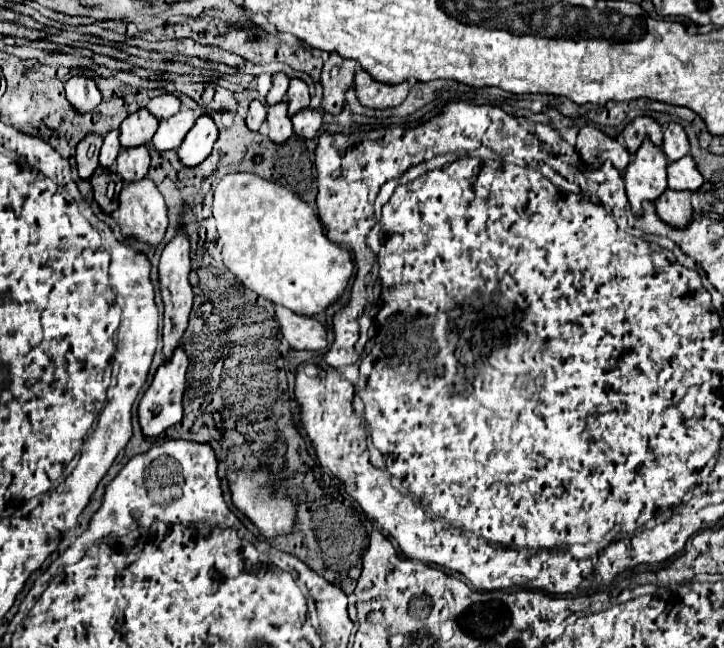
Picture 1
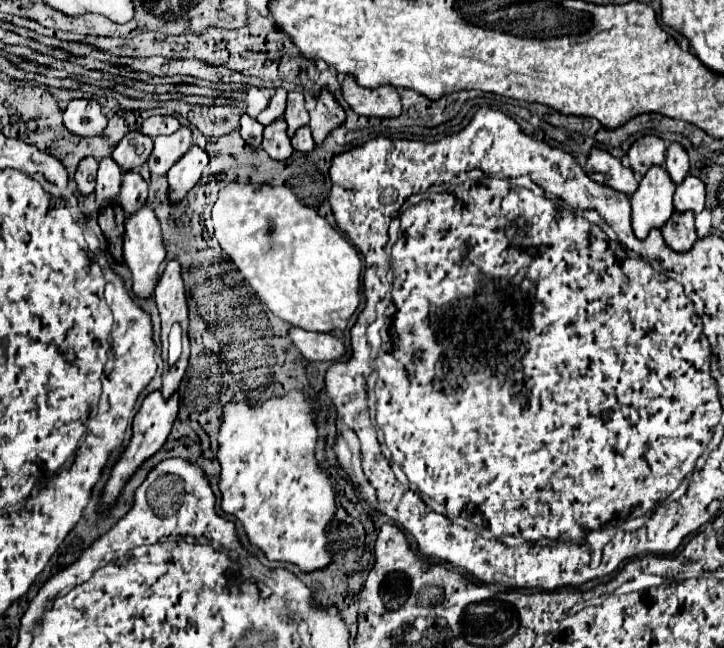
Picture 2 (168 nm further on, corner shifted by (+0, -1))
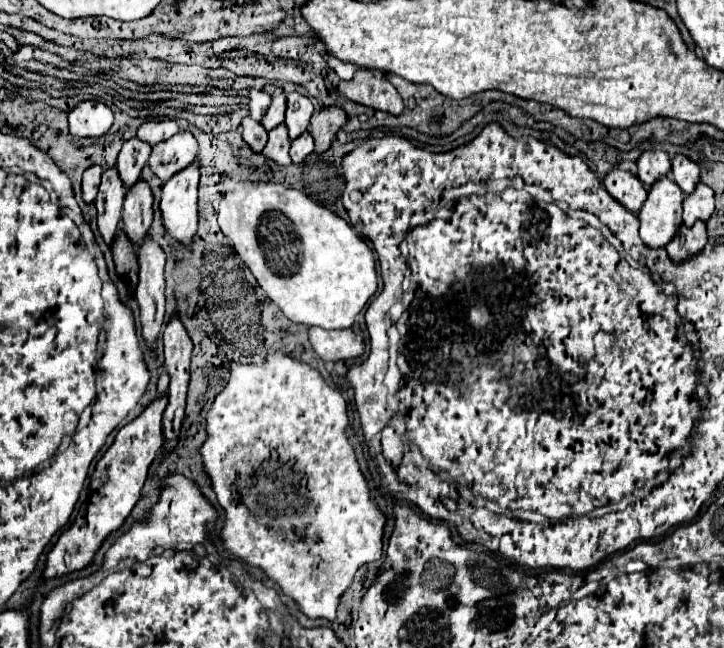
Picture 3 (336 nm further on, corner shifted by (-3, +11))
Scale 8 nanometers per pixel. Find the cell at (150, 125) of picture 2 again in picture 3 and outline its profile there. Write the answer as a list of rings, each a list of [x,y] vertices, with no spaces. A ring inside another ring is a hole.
[[[162,118],[162,120],[146,120],[140,128],[138,128],[138,132],[136,132],[136,136],[140,138],[140,140],[144,140],[144,142],[148,142],[148,144],[158,144],[160,140],[166,140],[166,138],[170,138],[170,136],[174,136],[178,132],[178,124],[176,124],[176,120],[172,120],[172,118]]]

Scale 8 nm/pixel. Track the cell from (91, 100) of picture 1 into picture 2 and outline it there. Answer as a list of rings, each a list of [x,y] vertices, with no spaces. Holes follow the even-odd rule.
[[[71,100],[63,114],[63,124],[77,136],[101,136],[107,118],[97,100]]]

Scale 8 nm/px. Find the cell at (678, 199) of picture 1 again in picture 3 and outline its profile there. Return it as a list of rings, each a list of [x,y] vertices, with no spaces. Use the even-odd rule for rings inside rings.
[[[698,220],[694,226],[680,226],[674,240],[670,240],[670,244],[666,244],[666,252],[670,258],[674,258],[674,262],[686,260],[686,256],[694,256],[696,250],[702,250],[704,244],[708,242],[706,236],[706,224],[702,220]]]

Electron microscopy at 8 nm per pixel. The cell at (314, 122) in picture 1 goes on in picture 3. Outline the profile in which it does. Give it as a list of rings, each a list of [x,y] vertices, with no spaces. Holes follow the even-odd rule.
[[[304,132],[300,134],[296,140],[292,140],[292,148],[290,148],[290,156],[292,156],[292,162],[304,162],[304,158],[314,150],[314,140],[312,140],[312,134],[310,132]]]

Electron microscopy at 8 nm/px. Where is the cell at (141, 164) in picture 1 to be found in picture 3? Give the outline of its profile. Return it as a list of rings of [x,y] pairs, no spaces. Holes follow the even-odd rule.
[[[140,178],[126,192],[122,230],[134,244],[138,244],[146,236],[150,224],[152,224],[152,190],[148,182]]]

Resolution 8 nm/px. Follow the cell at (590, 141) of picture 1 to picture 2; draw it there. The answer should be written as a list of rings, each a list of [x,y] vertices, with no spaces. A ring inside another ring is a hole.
[[[593,148],[585,170],[589,174],[591,172],[601,174],[601,176],[589,176],[589,178],[593,178],[597,184],[603,184],[617,192],[623,192],[625,196],[631,196],[639,184],[639,178],[635,178],[631,168],[625,168],[621,164],[621,160],[613,158],[609,152],[603,152],[599,148]]]

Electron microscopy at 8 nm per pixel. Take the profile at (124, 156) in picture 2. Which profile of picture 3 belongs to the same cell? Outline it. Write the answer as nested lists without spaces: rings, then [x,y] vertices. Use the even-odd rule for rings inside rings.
[[[130,138],[124,142],[120,154],[118,154],[118,174],[124,180],[124,186],[130,188],[138,178],[140,178],[140,170],[146,164],[148,156],[152,152],[152,146],[140,138]]]

